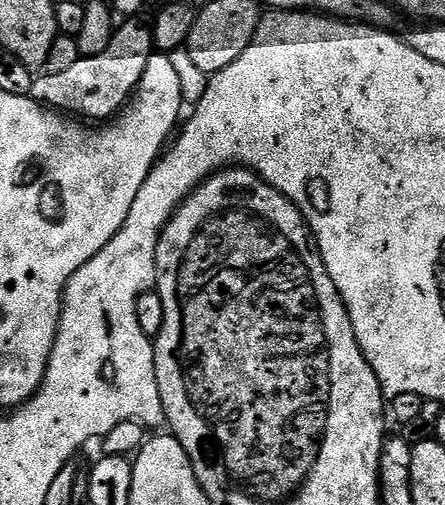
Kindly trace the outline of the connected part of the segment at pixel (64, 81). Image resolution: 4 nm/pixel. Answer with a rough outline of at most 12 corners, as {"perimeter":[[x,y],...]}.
{"perimeter":[[126,18],[103,53],[34,78],[32,98],[89,121],[128,104],[155,54]]}

